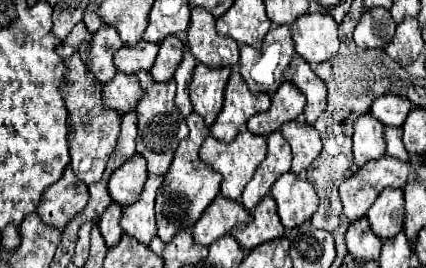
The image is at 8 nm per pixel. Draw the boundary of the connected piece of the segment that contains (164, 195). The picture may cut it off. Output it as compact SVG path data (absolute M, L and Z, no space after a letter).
M197 114L187 116L187 126L189 126L189 136L179 142L171 168L165 174L165 180L159 188L157 202L155 202L157 230L159 230L157 236L163 242L169 242L179 230L191 230L197 224L199 216L205 212L205 208L215 200L221 186L219 174L213 172L209 166L205 166L199 158L199 148L205 136L209 134L209 130L205 130L205 124L201 122L201 118L197 118Z

